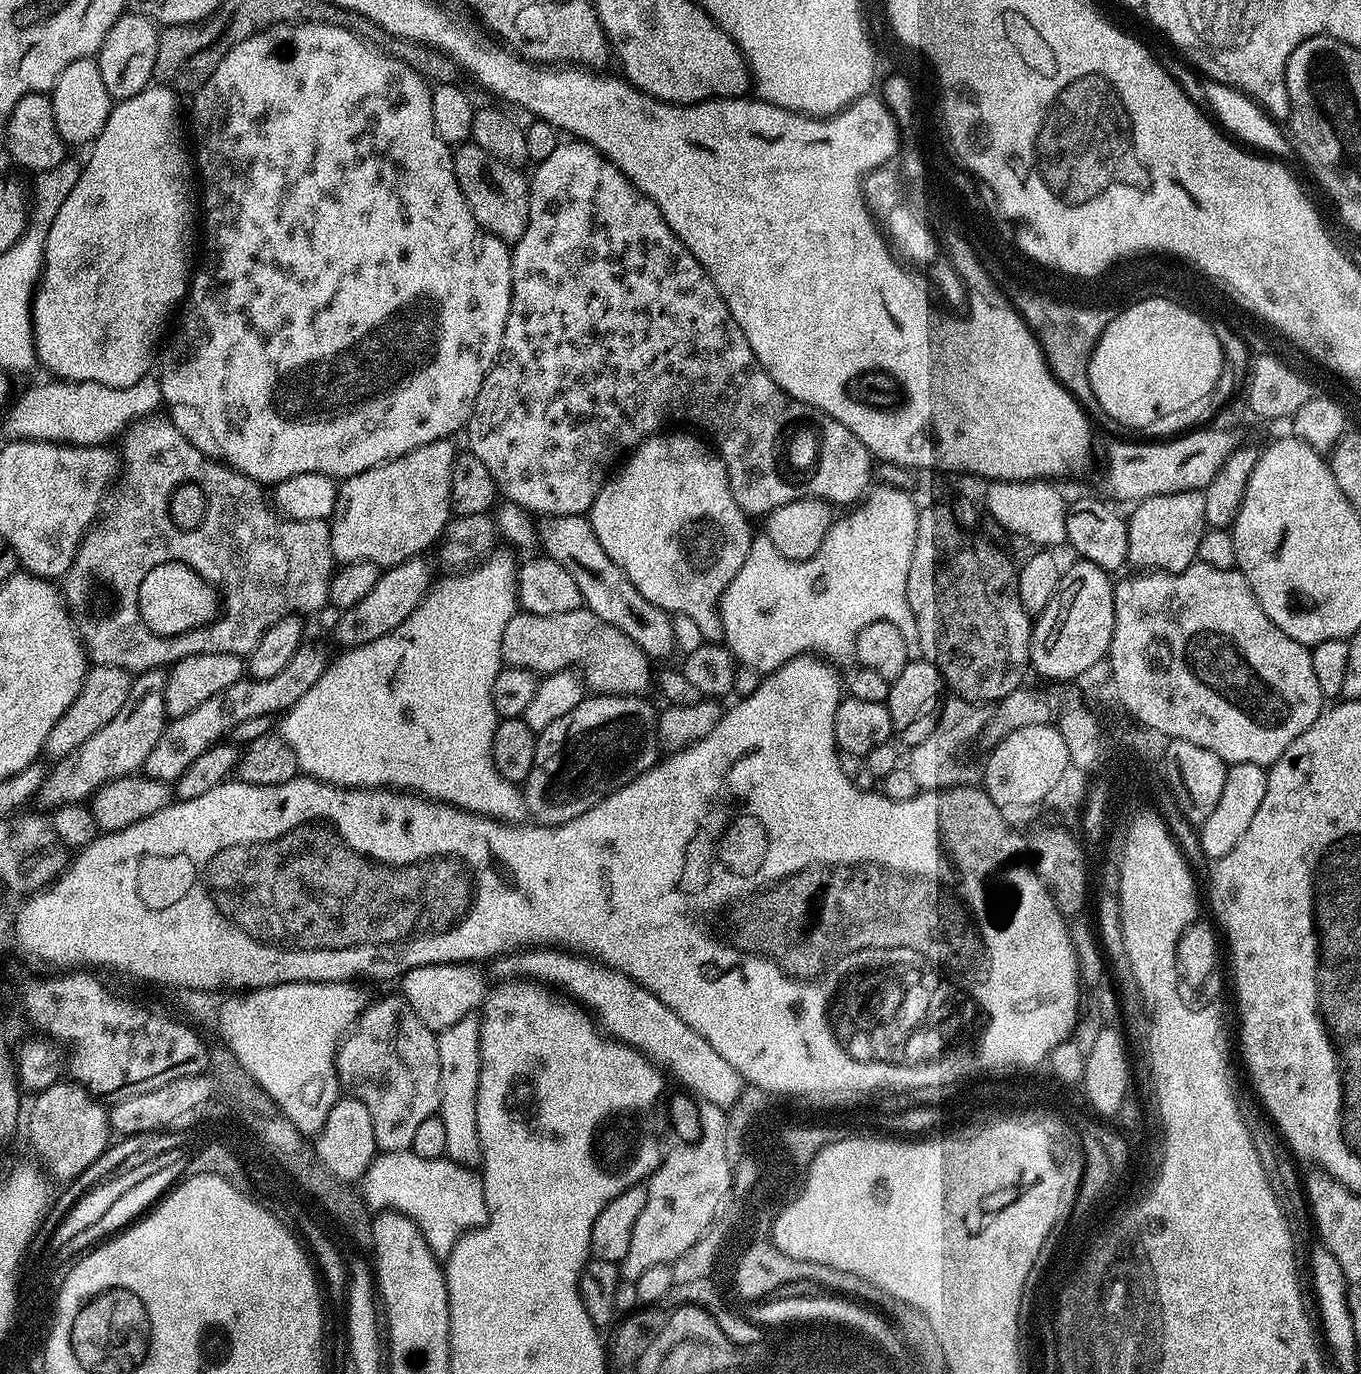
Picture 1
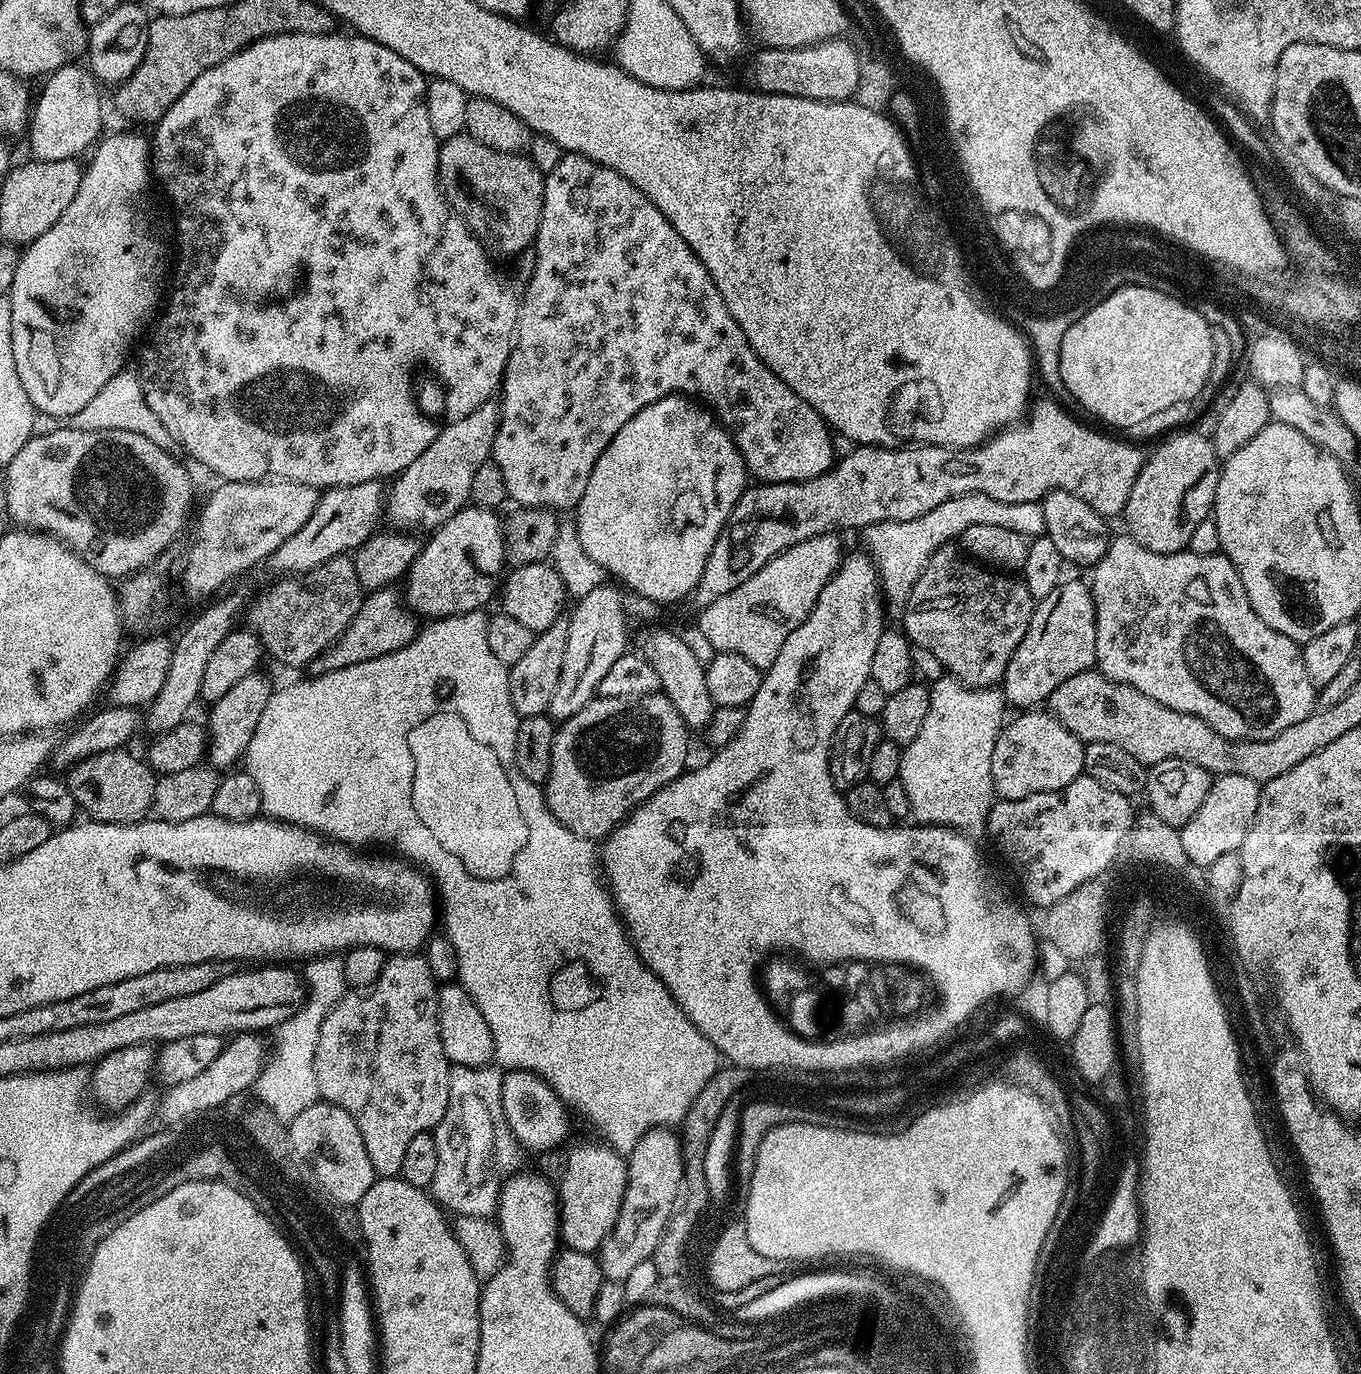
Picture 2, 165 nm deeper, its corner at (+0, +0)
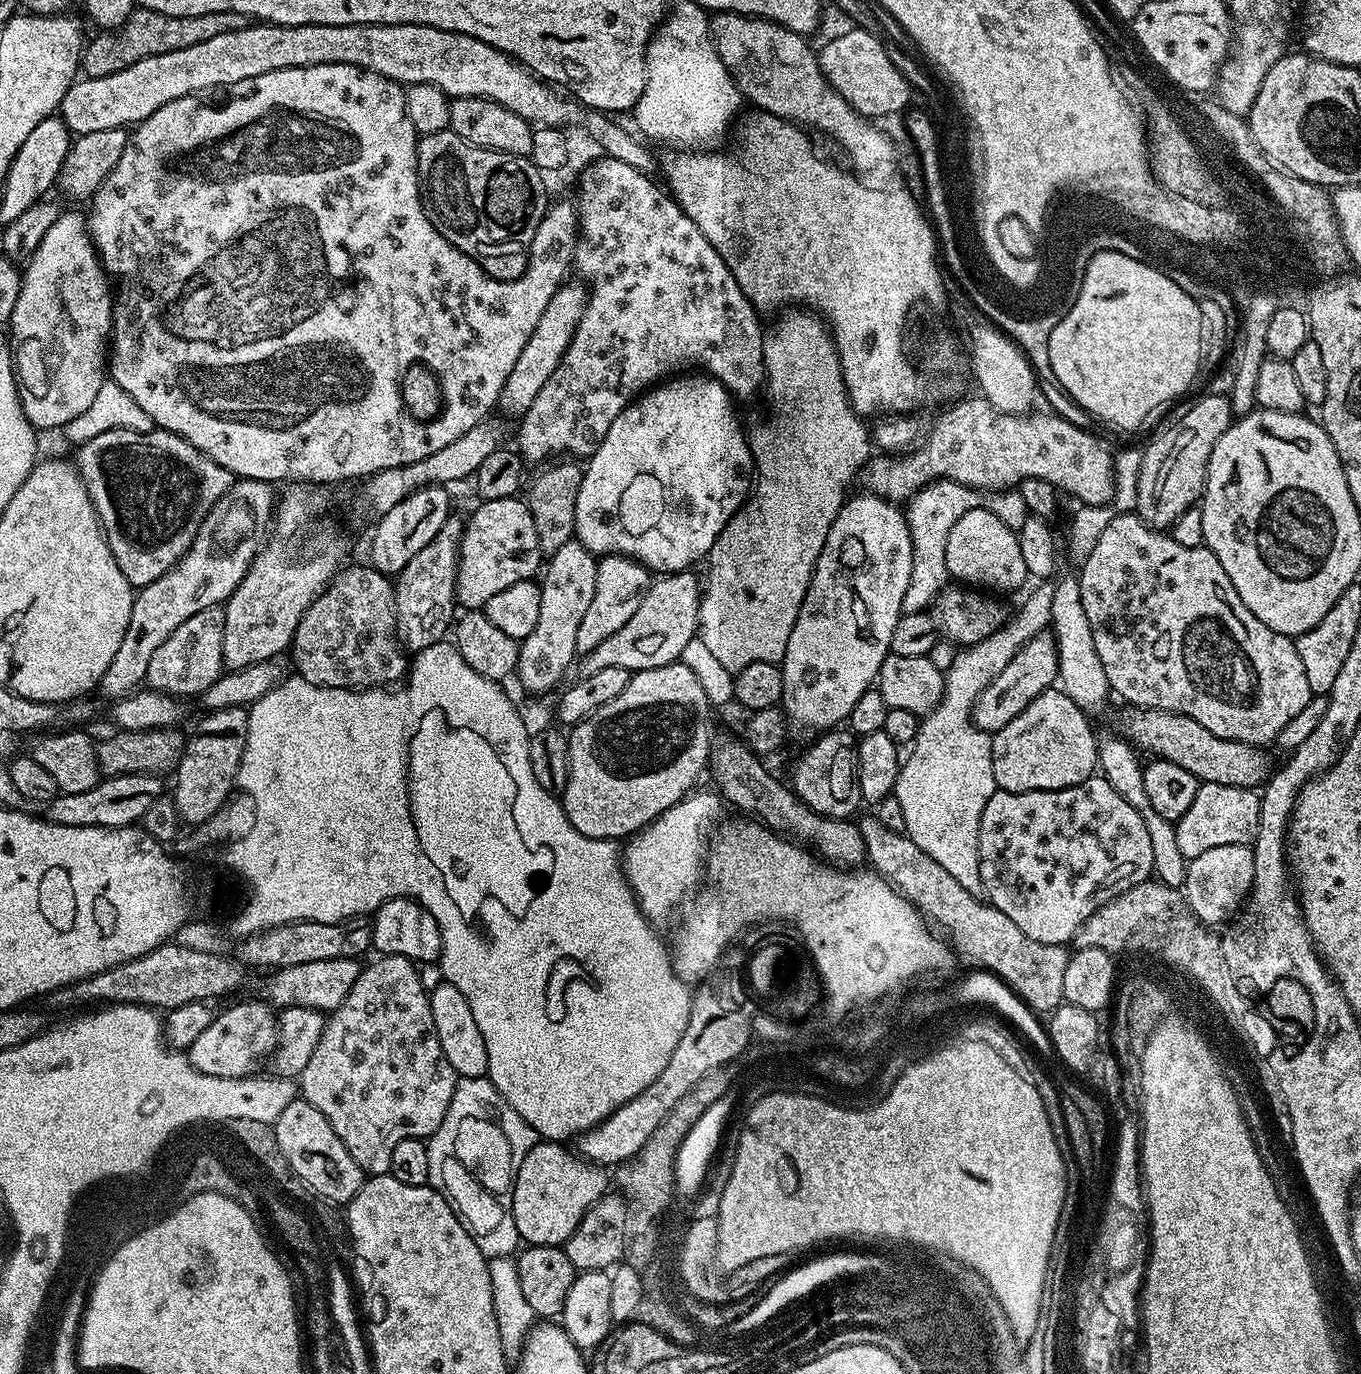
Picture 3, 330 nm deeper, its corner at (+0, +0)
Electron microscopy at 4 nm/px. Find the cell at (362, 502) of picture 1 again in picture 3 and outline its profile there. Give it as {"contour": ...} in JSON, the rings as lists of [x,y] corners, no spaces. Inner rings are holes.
{"contour":[[[565,282],[557,288],[546,310],[542,310],[542,318],[538,318],[538,326],[534,326],[534,334],[530,334],[530,342],[522,346],[522,354],[518,354],[518,362],[514,370],[510,370],[510,378],[506,378],[506,386],[500,395],[498,408],[506,415],[513,418],[523,416],[530,402],[538,398],[538,390],[546,386],[546,378],[550,378],[550,374],[558,370],[558,362],[562,354],[566,354],[570,346],[570,338],[574,338],[574,330],[588,305],[589,289],[583,283],[575,283]]]}

